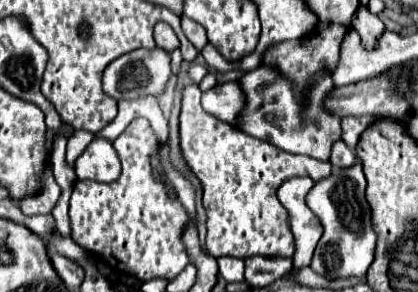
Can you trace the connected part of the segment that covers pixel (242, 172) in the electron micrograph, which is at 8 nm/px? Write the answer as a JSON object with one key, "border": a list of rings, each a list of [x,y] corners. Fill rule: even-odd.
{"border":[[[197,85],[183,89],[181,148],[183,156],[203,184],[203,204],[207,208],[207,250],[213,258],[233,256],[279,256],[293,258],[295,240],[285,206],[277,200],[279,186],[293,176],[309,176],[315,182],[331,174],[329,162],[297,156],[277,146],[257,140],[235,126],[213,118],[201,105]]]}

